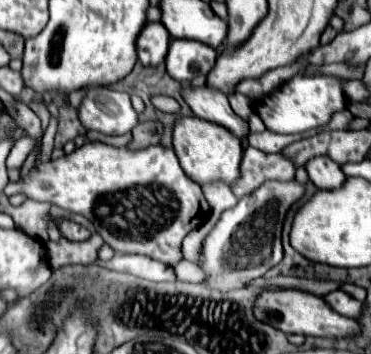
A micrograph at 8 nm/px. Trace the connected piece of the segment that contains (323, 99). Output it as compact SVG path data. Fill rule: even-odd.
M295 75L281 83L275 91L265 95L261 101L255 101L255 113L261 117L265 127L273 133L295 135L305 133L313 127L327 125L331 115L345 109L345 93L339 77L301 77Z

